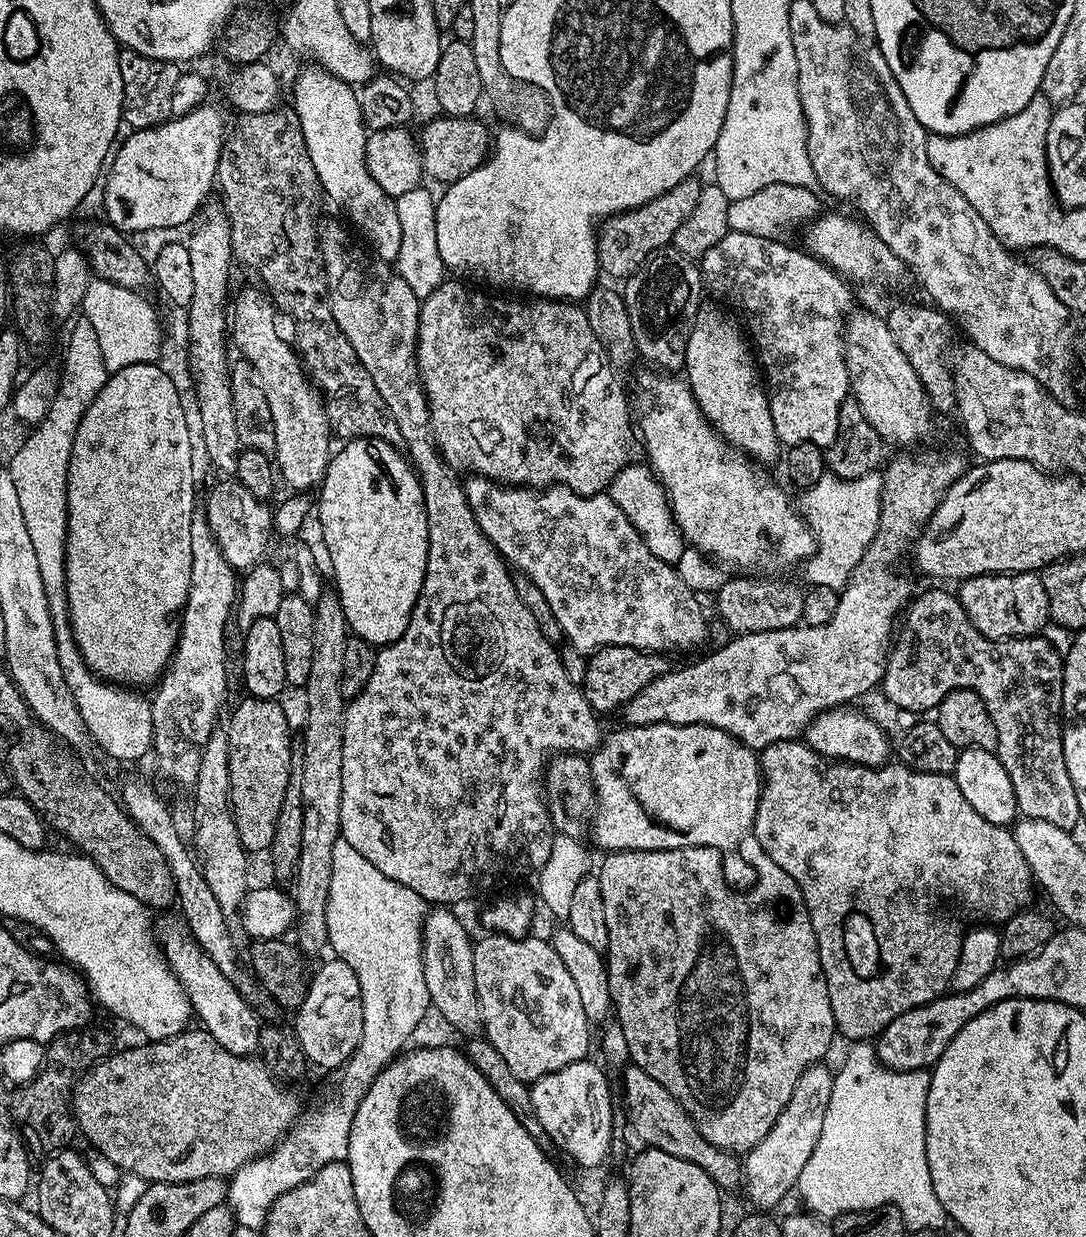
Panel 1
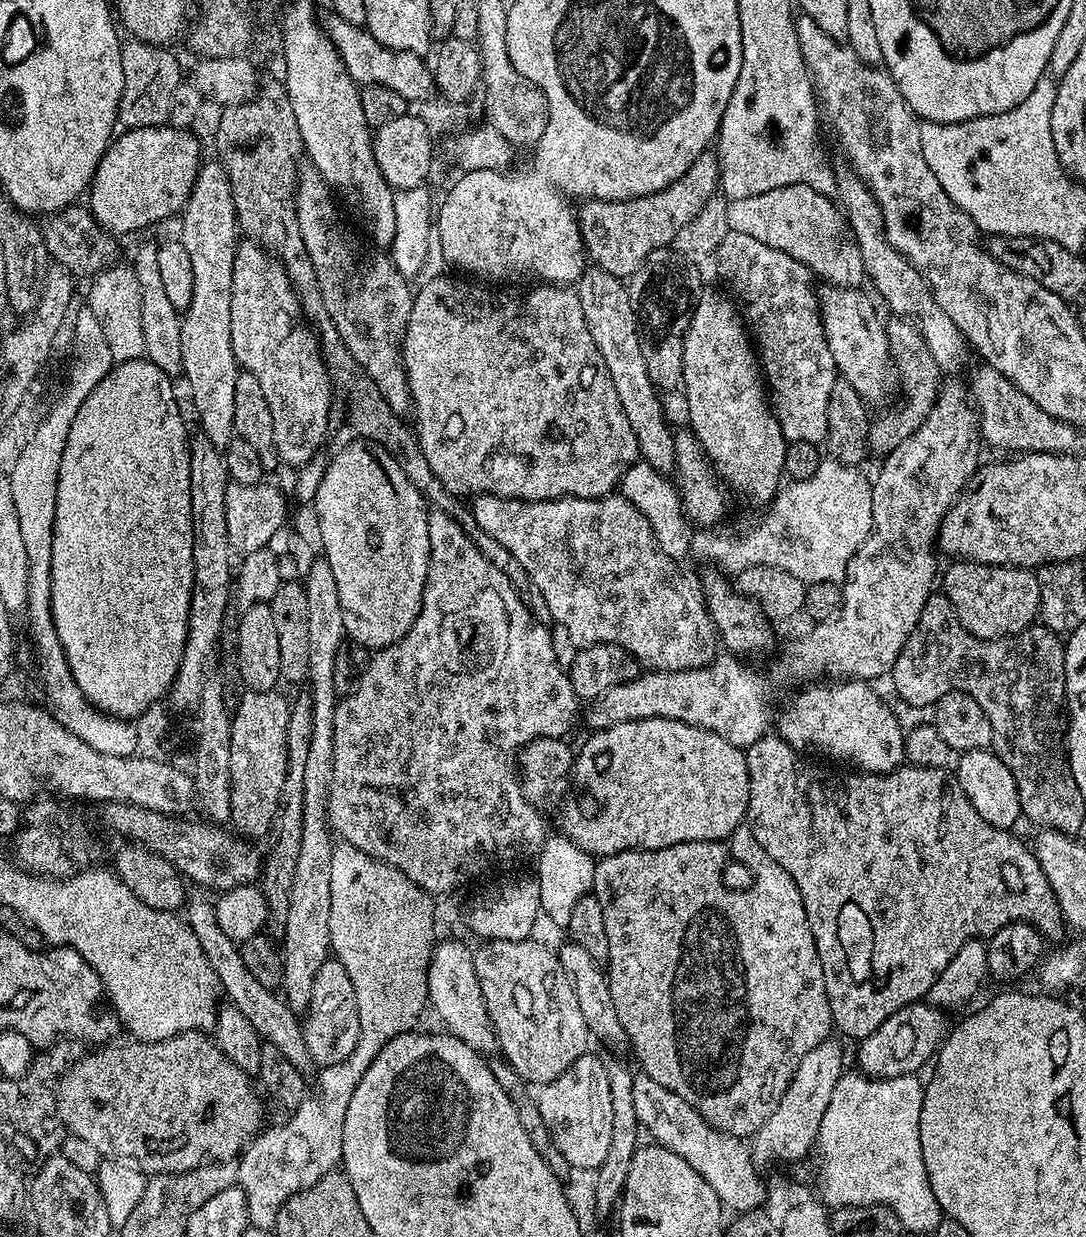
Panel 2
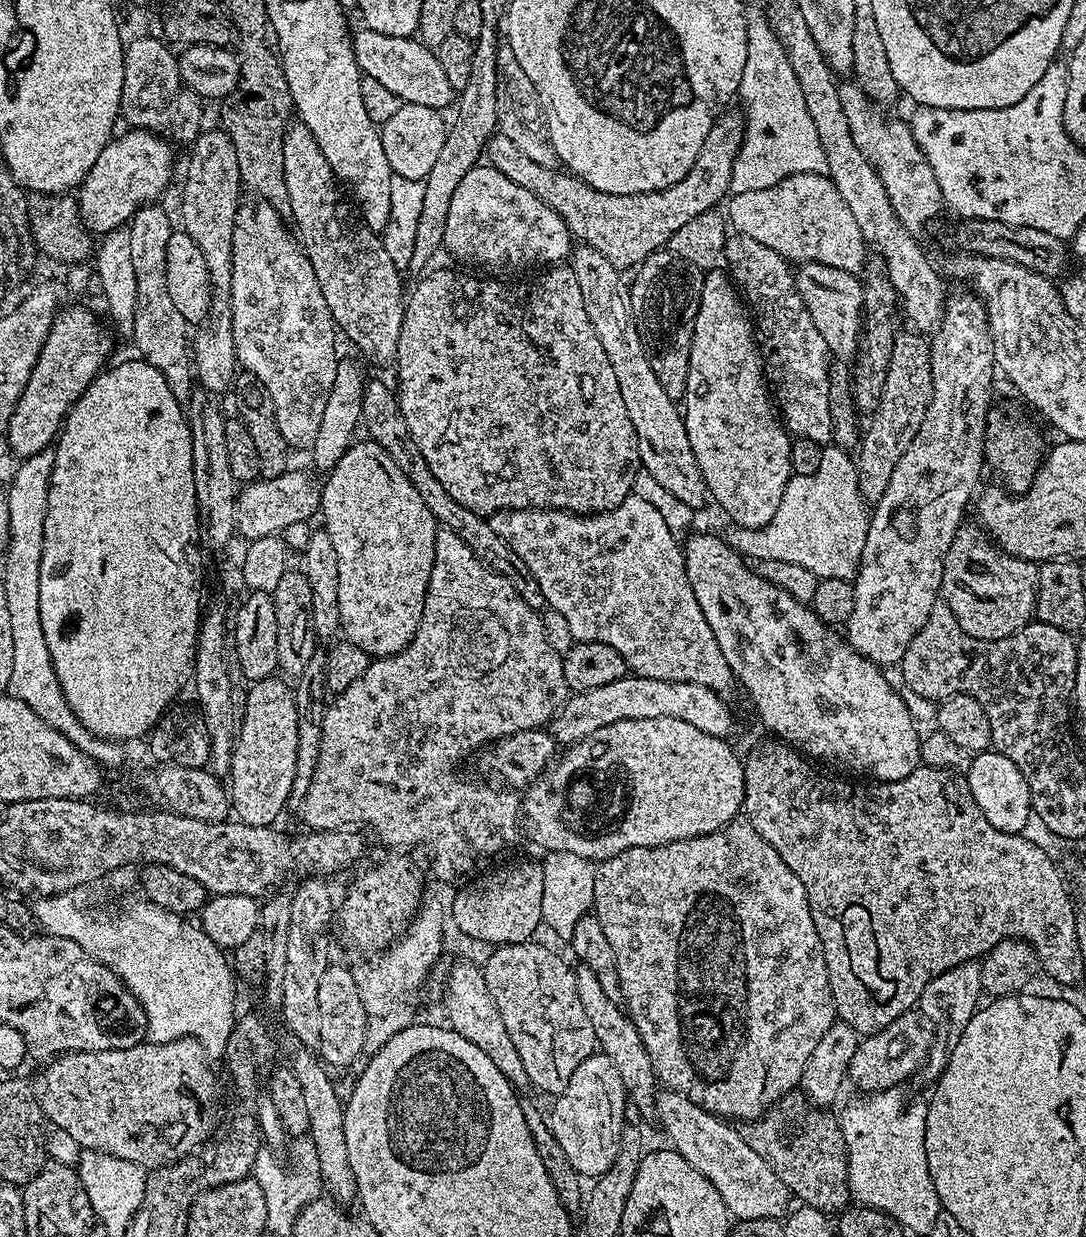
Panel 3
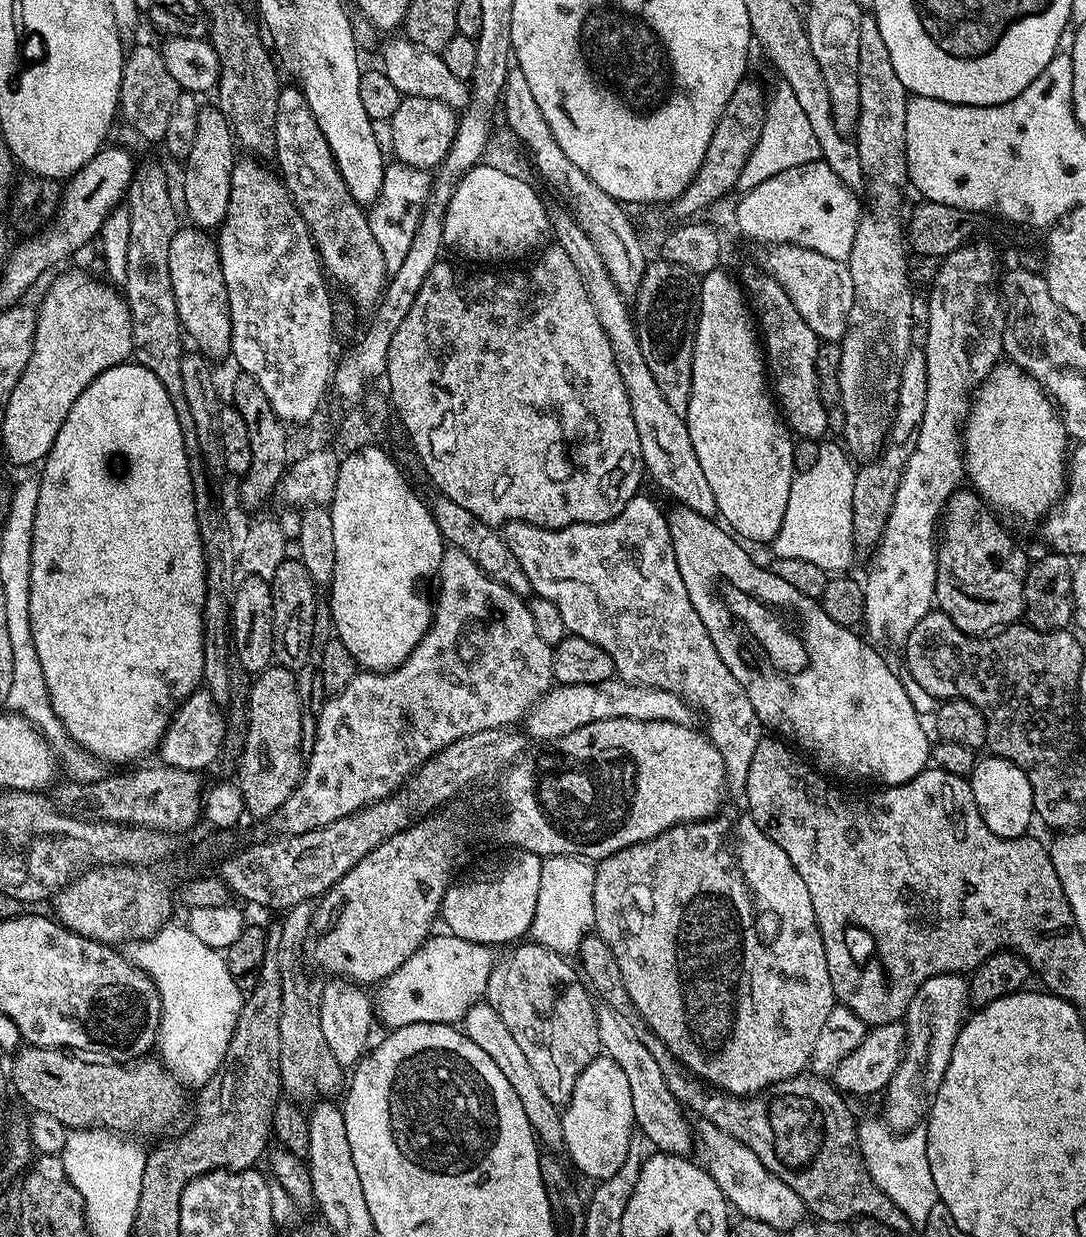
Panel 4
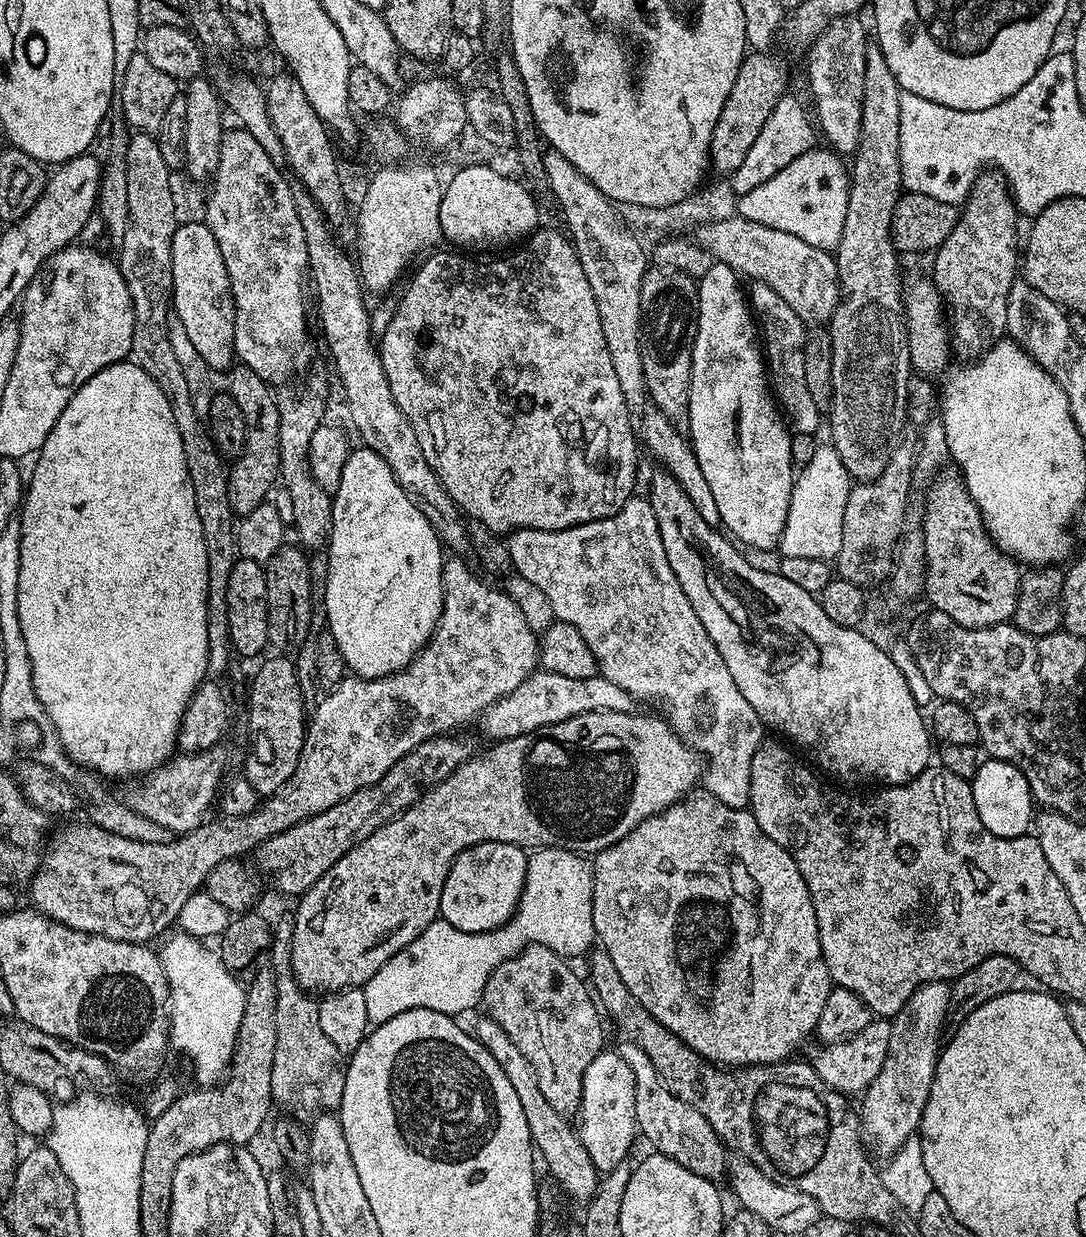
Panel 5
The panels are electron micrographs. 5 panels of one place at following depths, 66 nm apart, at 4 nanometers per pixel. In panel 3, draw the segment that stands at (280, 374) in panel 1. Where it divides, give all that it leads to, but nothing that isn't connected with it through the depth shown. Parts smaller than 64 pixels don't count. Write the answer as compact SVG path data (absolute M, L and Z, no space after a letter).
M271 203L257 205L253 212L239 213L233 230L230 298L236 359L270 394L278 430L289 449L308 450L334 386L338 329L293 229L286 220L284 225Z

